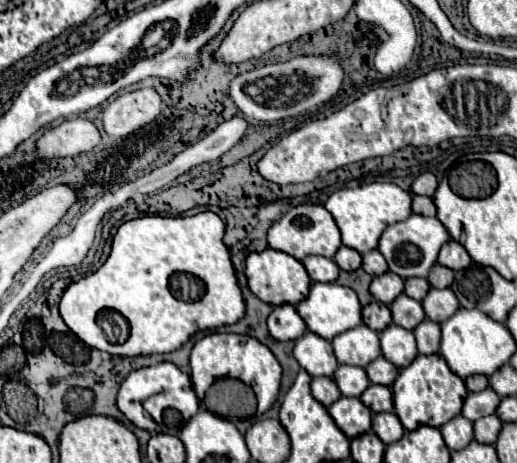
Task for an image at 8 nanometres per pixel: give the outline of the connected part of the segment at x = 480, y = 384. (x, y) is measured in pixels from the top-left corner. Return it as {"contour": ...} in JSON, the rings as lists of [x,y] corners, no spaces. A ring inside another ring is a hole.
{"contour":[[[469,376],[469,378],[465,380],[465,384],[467,384],[467,388],[469,388],[471,392],[481,392],[481,390],[485,390],[485,388],[489,386],[489,382],[487,382],[485,376]]]}

